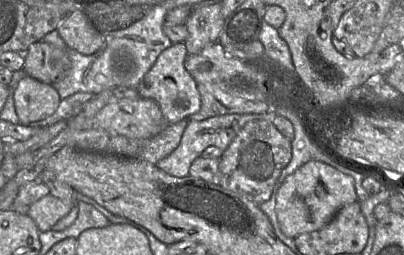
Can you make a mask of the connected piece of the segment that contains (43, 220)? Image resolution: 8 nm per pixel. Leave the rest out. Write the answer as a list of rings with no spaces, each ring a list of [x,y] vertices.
[[[48,194],[31,204],[26,213],[33,219],[38,230],[45,232],[52,230],[52,227],[75,205],[75,201],[62,200]]]

